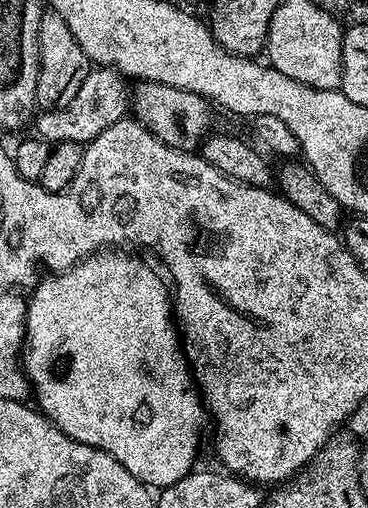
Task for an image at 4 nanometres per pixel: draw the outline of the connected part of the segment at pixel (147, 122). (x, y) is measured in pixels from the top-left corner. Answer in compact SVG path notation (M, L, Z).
M138 81L131 90L132 117L159 140L163 140L163 144L176 150L196 151L209 137L209 110L211 111L210 103L198 94L171 88L167 84Z

